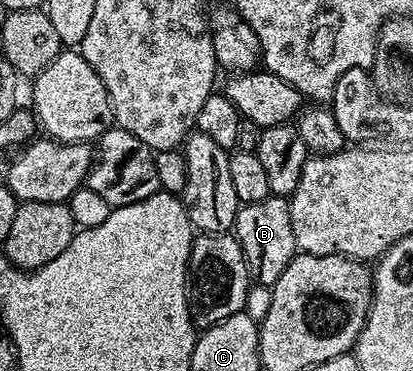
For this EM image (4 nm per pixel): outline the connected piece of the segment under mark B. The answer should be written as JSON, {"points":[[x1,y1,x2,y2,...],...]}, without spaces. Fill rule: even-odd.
{"points":[[271,195,262,202,243,205,236,216,234,235,244,251,249,277,257,284,275,284,282,270,286,270,298,252,290,218,290,203,282,196]]}

